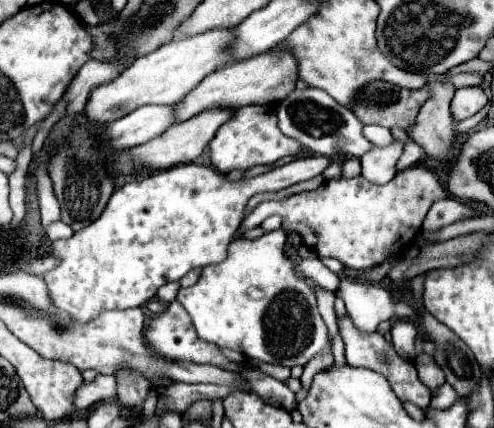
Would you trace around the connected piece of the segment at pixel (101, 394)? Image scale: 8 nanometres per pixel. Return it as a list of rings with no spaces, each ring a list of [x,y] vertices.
[[[98,375],[92,383],[82,383],[76,391],[76,409],[86,411],[102,401],[112,401],[116,397],[114,375]]]

